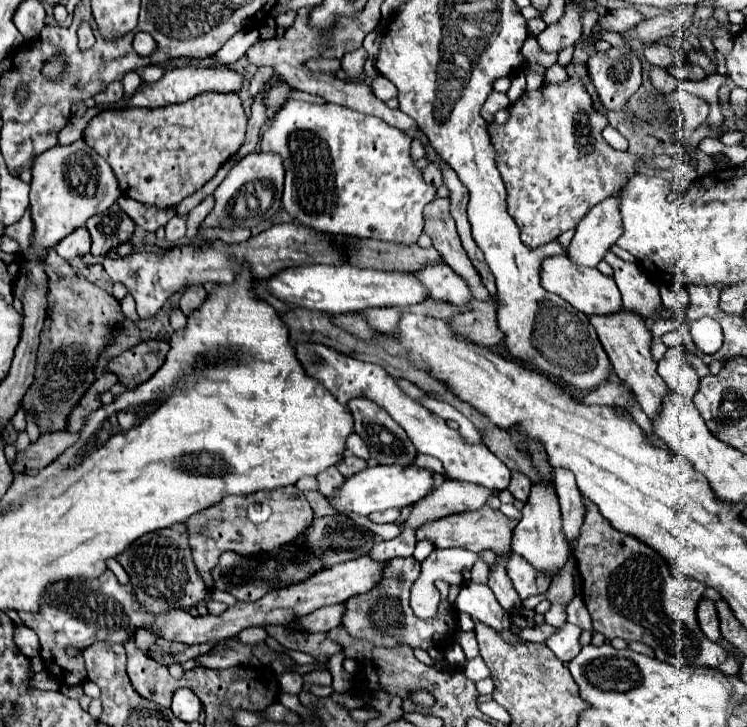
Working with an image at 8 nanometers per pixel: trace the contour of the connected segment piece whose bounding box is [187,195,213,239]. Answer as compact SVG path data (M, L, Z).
M209 195L201 205L197 205L189 215L187 215L187 221L189 221L189 227L187 227L187 239L193 239L197 233L197 229L199 229L199 225L203 223L203 219L211 213L211 209L213 209L213 197Z

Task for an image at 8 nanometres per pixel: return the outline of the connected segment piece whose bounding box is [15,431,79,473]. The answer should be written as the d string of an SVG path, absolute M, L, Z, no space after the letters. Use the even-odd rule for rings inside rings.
M49 433L39 437L37 443L29 445L27 451L17 453L15 471L23 473L25 469L43 469L51 465L67 447L71 447L79 439L79 433Z

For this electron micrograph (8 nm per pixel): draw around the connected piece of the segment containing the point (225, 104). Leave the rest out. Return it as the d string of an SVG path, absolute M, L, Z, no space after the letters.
M199 95L197 99L191 99L189 103L179 103L179 105L173 105L173 107L161 107L161 109L111 109L111 111L101 111L97 113L89 125L85 127L83 131L83 141L93 147L113 169L117 181L119 181L119 187L123 191L125 197L131 197L139 203L145 203L145 205L155 205L155 207L177 207L185 197L193 195L197 189L201 189L215 173L217 169L243 145L245 141L245 127L247 127L247 117L245 117L245 111L243 111L243 105L241 105L241 99L239 95Z

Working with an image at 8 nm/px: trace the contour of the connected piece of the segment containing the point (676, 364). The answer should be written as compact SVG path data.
M683 345L669 347L667 355L657 363L659 375L669 387L681 391L683 395L695 395L699 387L699 375L693 369L693 363Z

